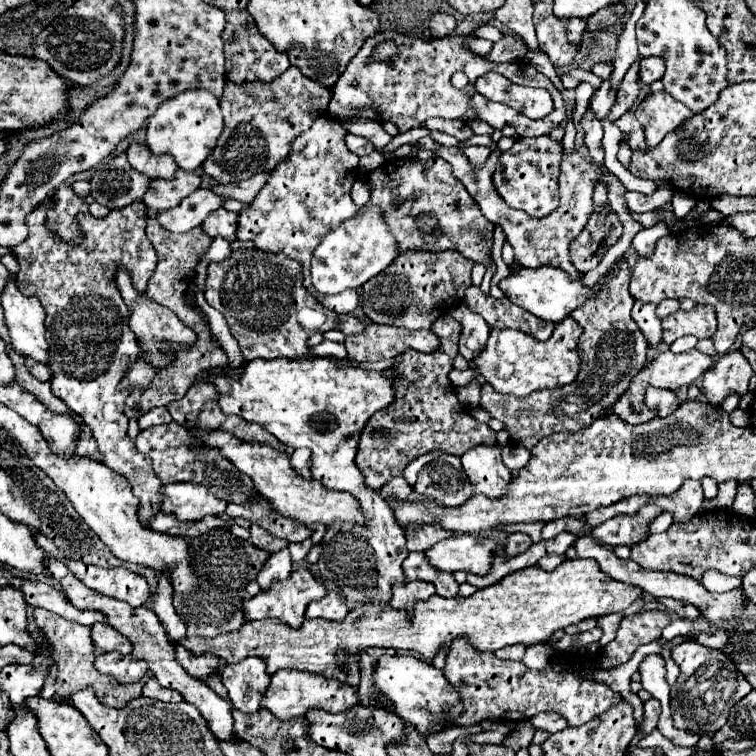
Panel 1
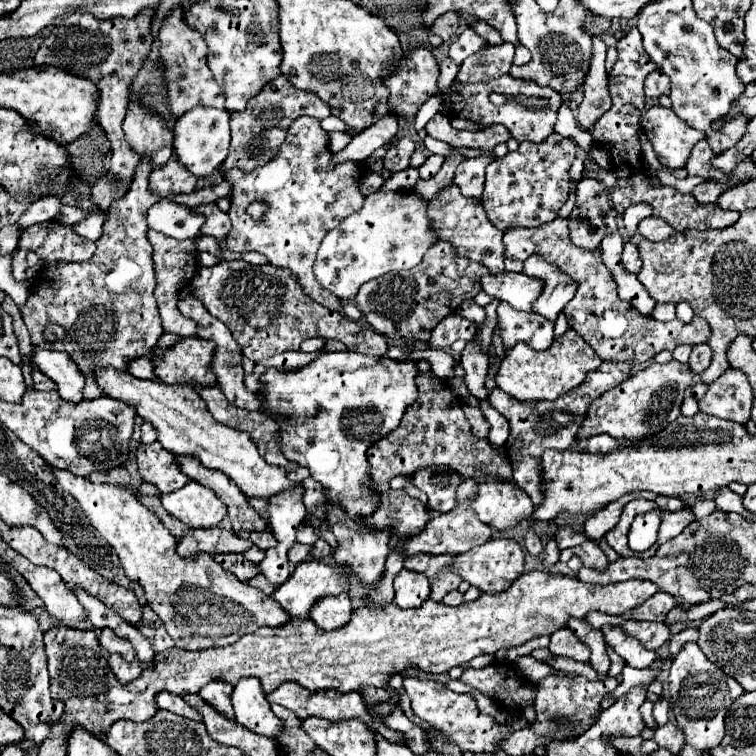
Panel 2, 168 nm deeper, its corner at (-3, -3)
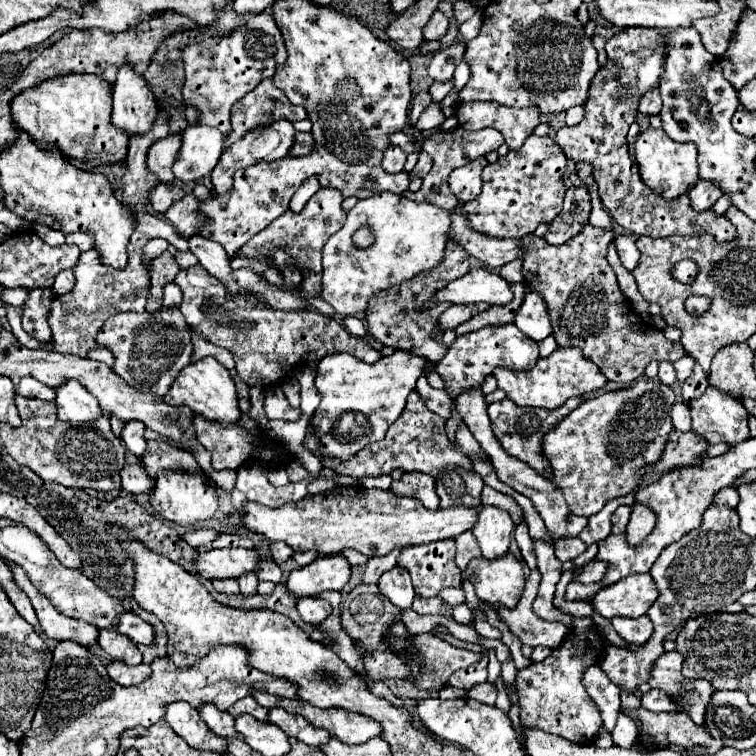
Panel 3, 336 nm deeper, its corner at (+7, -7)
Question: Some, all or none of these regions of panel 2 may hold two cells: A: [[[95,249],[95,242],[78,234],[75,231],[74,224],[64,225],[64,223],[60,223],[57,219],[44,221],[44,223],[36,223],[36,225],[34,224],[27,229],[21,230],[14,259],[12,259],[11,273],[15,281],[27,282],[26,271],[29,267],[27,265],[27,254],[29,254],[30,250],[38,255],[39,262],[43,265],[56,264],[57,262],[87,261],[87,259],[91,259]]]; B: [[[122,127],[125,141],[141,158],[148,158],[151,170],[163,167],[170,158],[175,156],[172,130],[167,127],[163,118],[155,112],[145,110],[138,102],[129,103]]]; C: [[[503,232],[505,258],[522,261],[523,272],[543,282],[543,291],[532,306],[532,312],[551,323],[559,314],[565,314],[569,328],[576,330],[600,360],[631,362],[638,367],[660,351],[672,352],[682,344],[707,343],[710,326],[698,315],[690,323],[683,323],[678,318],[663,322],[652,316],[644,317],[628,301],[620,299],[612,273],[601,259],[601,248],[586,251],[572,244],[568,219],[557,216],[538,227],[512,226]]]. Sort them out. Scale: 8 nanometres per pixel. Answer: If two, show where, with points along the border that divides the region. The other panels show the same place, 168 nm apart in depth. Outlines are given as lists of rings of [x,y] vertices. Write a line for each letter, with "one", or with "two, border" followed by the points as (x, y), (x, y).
A: one
B: one
C: two, border (522, 261), (537, 253), (556, 265), (577, 284), (573, 297), (562, 312)

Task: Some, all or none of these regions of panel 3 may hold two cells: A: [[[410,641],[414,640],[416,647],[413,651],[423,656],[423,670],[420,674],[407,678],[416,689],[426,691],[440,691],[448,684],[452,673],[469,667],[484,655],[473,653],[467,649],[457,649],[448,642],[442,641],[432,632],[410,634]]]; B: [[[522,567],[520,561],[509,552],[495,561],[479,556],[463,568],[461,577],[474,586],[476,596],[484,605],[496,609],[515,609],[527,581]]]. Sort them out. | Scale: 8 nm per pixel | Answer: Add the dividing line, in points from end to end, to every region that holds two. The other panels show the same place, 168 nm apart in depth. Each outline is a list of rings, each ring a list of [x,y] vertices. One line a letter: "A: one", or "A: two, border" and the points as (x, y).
A: one
B: one

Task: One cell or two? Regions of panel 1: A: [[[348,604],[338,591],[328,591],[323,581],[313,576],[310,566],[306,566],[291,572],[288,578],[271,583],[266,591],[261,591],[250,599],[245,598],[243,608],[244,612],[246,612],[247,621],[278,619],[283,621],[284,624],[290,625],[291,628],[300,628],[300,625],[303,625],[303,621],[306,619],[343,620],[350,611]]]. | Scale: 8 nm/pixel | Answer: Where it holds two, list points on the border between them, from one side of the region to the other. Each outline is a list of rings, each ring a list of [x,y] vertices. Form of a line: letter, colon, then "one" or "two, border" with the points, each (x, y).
A: two, border (328, 592), (320, 599), (312, 601), (306, 607), (304, 613), (306, 618)

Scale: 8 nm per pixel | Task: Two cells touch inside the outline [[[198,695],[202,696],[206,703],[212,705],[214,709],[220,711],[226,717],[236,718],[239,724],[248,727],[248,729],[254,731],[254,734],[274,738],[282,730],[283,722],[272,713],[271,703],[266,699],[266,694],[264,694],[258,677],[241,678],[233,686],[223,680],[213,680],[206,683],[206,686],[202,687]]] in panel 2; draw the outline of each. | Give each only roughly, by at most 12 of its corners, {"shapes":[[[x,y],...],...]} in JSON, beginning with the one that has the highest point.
{"shapes":[[[258,677],[239,679],[231,702],[236,721],[274,738],[272,713]],[[223,680],[206,683],[198,692],[206,703],[235,719],[233,686]]]}

